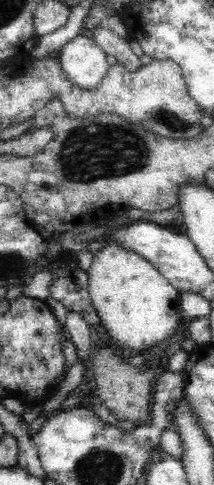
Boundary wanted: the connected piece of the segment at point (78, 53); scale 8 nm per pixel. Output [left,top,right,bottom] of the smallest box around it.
[56,35,110,90]

